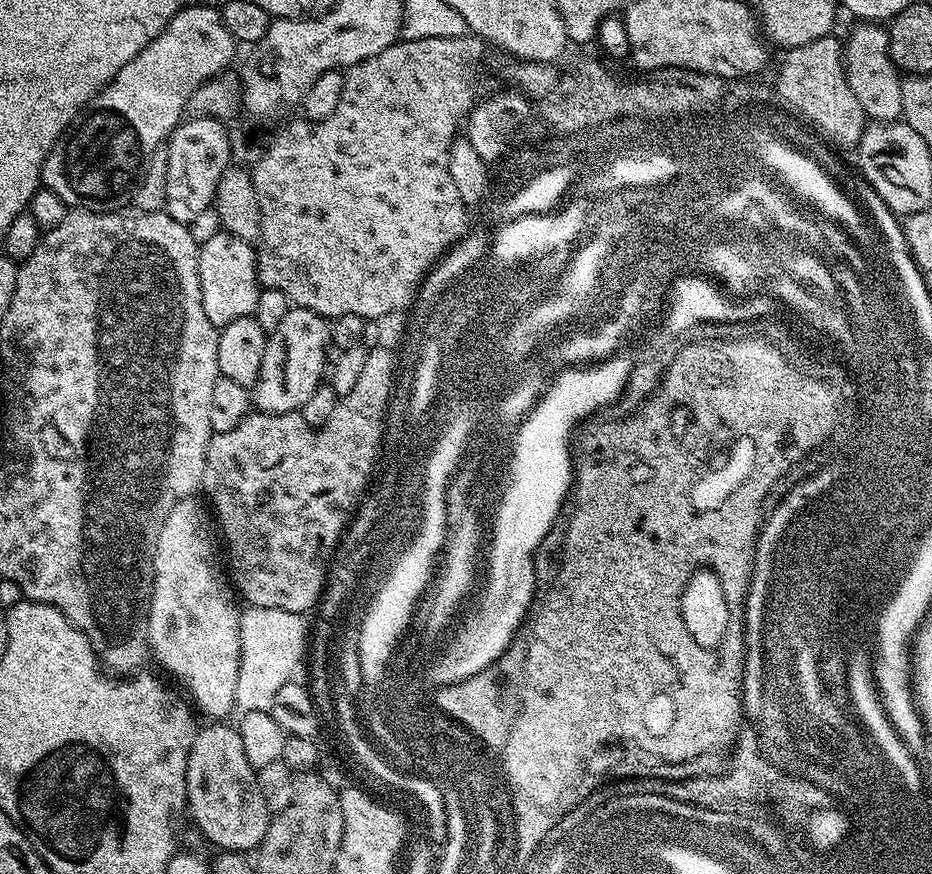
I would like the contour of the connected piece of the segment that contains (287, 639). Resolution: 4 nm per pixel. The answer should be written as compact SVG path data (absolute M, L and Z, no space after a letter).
M245 607L240 613L240 669L236 705L241 713L269 711L274 694L297 674L296 667L306 656L304 620L299 612L277 608Z

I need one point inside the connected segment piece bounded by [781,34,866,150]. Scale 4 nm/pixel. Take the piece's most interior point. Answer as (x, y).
(815, 80)

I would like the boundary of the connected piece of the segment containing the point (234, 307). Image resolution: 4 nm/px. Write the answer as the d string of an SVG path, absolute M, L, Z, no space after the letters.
M221 231L214 234L205 244L199 245L198 278L202 286L202 306L206 309L206 318L214 322L214 326L222 329L238 318L252 316L258 306L258 298L262 291L260 276L256 273L256 249L249 241L238 238L234 234Z

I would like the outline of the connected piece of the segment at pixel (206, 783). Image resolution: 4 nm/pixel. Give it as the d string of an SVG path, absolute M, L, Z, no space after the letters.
M212 722L209 728L201 727L194 738L194 746L190 746L190 758L186 766L186 786L188 798L187 811L192 811L198 827L204 836L220 852L251 853L260 847L263 836L267 832L270 813L266 801L262 798L262 790L258 790L256 781L257 769L253 768L246 758L246 746L242 746L242 738L235 727L228 722Z

